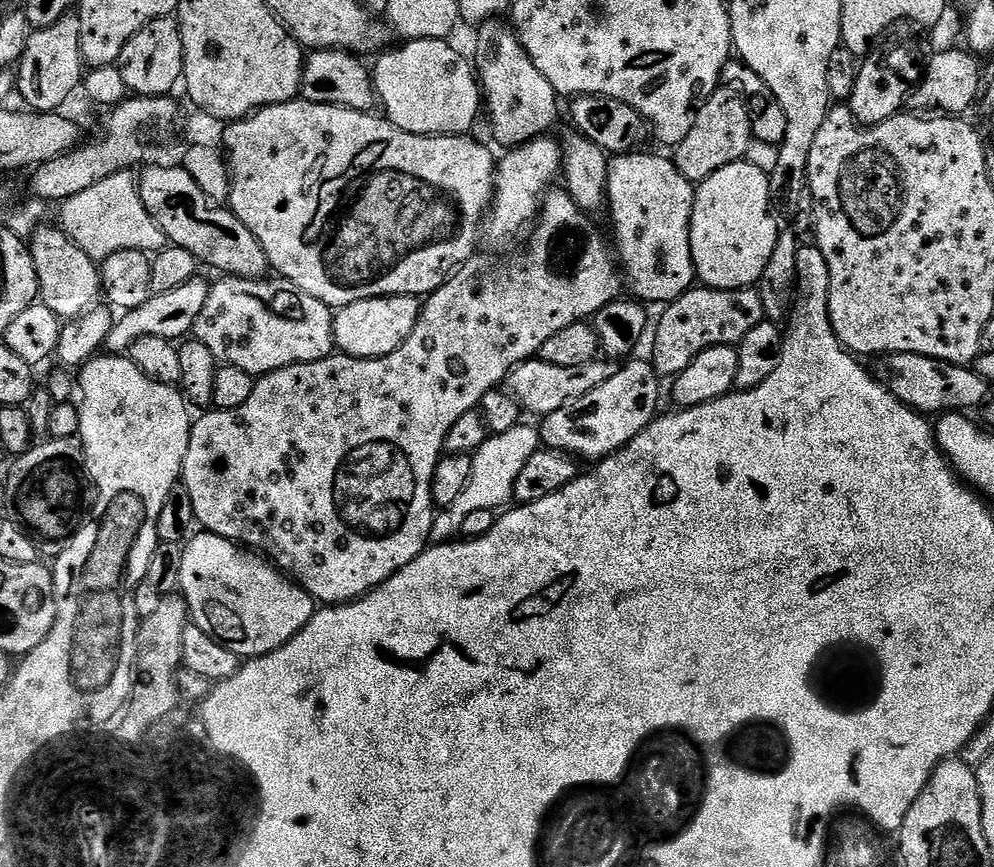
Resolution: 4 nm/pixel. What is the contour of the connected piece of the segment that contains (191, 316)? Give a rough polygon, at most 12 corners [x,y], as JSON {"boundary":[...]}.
{"boundary":[[197,274],[155,293],[113,323],[107,351],[127,353],[143,336],[183,341],[206,306]]}

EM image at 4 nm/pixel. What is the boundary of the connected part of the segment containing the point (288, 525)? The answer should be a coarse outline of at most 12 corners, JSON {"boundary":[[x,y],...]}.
{"boundary":[[549,191],[406,342],[192,425],[197,525],[349,604],[432,539],[446,434],[621,295]]}

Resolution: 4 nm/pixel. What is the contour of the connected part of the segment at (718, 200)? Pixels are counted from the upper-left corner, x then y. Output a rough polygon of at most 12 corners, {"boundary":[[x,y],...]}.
{"boundary":[[743,159],[699,181],[699,283],[759,285],[780,228],[769,173]]}

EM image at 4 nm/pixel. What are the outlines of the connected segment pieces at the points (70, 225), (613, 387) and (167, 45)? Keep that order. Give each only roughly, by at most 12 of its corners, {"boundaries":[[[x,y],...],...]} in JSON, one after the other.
{"boundaries":[[[127,171],[63,201],[64,233],[97,262],[165,247]],[[651,361],[538,424],[543,447],[596,462],[659,411]],[[150,22],[122,50],[122,82],[167,96],[184,75],[179,23]]]}

